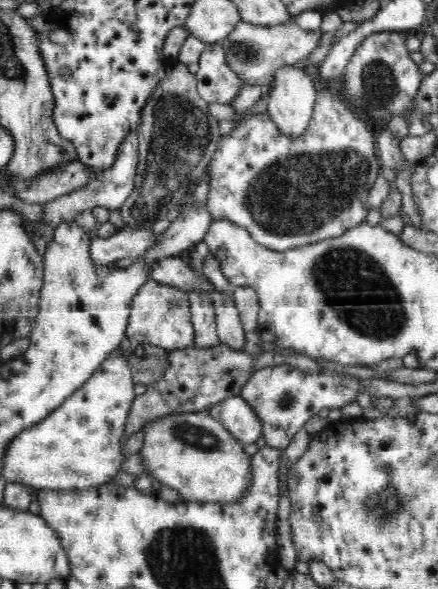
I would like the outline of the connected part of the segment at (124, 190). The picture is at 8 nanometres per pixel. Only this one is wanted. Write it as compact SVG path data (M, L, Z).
M135 131L125 137L125 141L119 145L119 153L113 165L107 170L103 170L97 178L91 180L84 188L72 191L56 200L51 200L42 204L42 214L44 223L53 229L61 221L74 221L75 215L81 211L93 211L95 207L104 207L108 210L120 209L123 202L131 195L133 183L135 183L135 167L138 163L138 135Z

